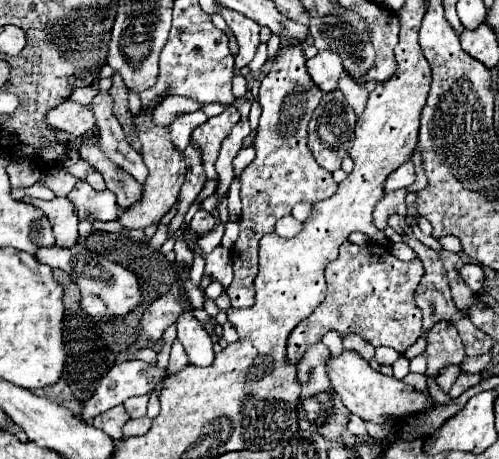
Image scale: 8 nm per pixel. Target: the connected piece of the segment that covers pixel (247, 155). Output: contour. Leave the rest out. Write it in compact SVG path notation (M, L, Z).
M253 146L243 148L243 150L237 154L237 158L233 160L233 166L235 166L235 176L237 176L237 178L239 178L239 176L241 176L241 172L249 166L249 162L253 162L253 158L255 158L255 148L253 148Z

